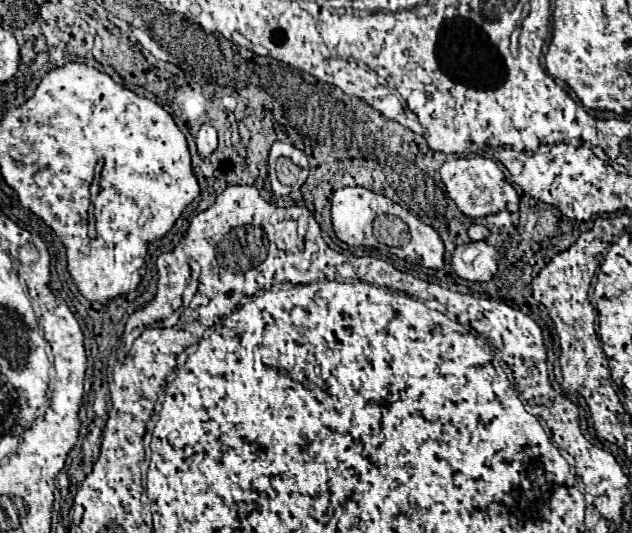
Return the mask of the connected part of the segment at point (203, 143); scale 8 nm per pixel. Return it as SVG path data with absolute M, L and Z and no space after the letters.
M202 124L202 128L200 128L198 134L196 134L198 154L200 154L202 158L208 158L208 156L216 150L216 144L218 144L216 130L214 130L210 124Z

